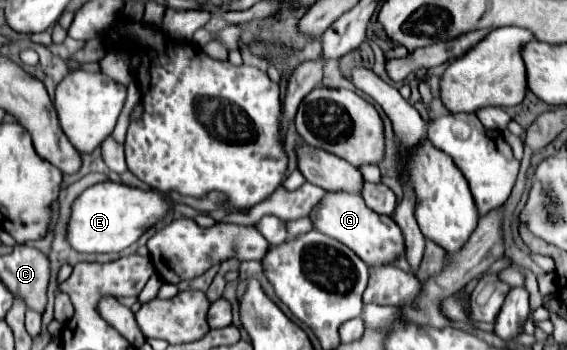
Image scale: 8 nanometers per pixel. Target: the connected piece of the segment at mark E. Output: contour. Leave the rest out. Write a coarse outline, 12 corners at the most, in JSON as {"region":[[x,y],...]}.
{"region":[[96,183],[66,227],[78,253],[118,253],[158,223],[156,191]]}

